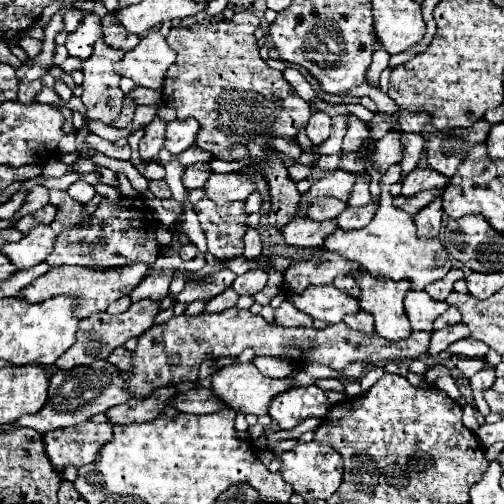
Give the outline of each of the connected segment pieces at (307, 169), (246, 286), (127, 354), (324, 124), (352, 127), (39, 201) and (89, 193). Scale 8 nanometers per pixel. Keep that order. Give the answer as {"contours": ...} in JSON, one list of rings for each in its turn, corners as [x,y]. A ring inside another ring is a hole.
{"contours":[[[[292,164],[290,168],[288,168],[288,174],[290,174],[290,178],[294,180],[294,182],[300,182],[300,180],[304,180],[304,178],[310,178],[310,174],[312,174],[312,166],[306,166],[306,164]]],[[[256,268],[256,270],[248,270],[246,274],[238,276],[238,278],[232,282],[230,288],[232,288],[236,294],[250,294],[250,296],[252,296],[252,294],[256,294],[256,292],[260,292],[260,290],[264,288],[266,280],[268,280],[266,272],[260,270],[260,268]]],[[[120,346],[116,352],[112,352],[110,356],[108,356],[108,362],[112,362],[118,370],[128,370],[130,366],[132,366],[132,352],[130,350],[126,350],[124,346]]],[[[314,112],[306,126],[306,134],[314,146],[322,144],[330,136],[330,116],[324,112]]],[[[348,114],[348,132],[342,142],[342,152],[356,152],[370,140],[370,126],[358,116]]],[[[34,186],[34,188],[30,188],[30,192],[24,200],[24,206],[16,212],[16,218],[30,214],[30,212],[36,212],[36,210],[44,208],[46,204],[48,204],[48,188],[46,186]]],[[[78,180],[78,182],[70,184],[68,194],[70,194],[74,200],[78,200],[80,204],[88,204],[88,202],[94,198],[96,190],[94,190],[92,184],[88,184],[88,182],[84,182],[84,180]]]]}

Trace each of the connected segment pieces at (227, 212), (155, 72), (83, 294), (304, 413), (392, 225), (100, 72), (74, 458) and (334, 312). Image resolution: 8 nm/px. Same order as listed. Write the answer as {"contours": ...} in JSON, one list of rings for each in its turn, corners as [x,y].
{"contours":[[[[202,198],[196,204],[196,214],[202,214],[202,230],[204,230],[206,240],[208,240],[208,250],[216,258],[240,256],[242,250],[244,250],[242,236],[248,230],[248,226],[246,226],[246,214],[244,214],[242,206],[244,206],[244,202],[228,202],[226,206],[216,206],[208,198]]],[[[150,32],[138,42],[134,50],[124,54],[124,58],[116,64],[116,72],[134,80],[138,86],[160,90],[166,70],[174,60],[176,54],[166,44],[164,36],[158,32]]],[[[130,264],[128,268],[106,268],[106,270],[92,270],[92,268],[84,268],[84,266],[58,266],[52,268],[50,272],[46,272],[44,276],[36,278],[28,288],[24,288],[20,292],[20,298],[26,298],[30,302],[42,302],[46,298],[54,298],[60,294],[68,294],[68,296],[76,296],[78,298],[78,308],[76,308],[76,316],[78,318],[88,318],[96,312],[104,312],[114,300],[130,294],[136,284],[140,284],[140,280],[150,272],[148,264]]],[[[318,386],[290,388],[288,392],[274,396],[272,404],[268,406],[270,418],[278,422],[278,426],[284,430],[298,426],[308,416],[324,418],[328,410],[330,410],[330,402],[324,390],[320,390]]],[[[393,164],[380,180],[381,198],[378,204],[378,212],[372,218],[372,222],[366,228],[358,230],[342,230],[340,226],[332,236],[328,236],[328,242],[324,242],[324,248],[330,252],[336,252],[348,260],[358,262],[364,270],[372,272],[372,276],[384,276],[392,280],[410,280],[414,290],[424,290],[428,284],[444,278],[448,270],[452,268],[450,256],[446,248],[440,244],[438,238],[418,238],[416,236],[416,224],[408,212],[394,206],[394,196],[390,194],[390,186],[400,179],[401,167]]],[[[98,40],[94,44],[94,52],[88,60],[84,60],[82,72],[84,72],[84,82],[82,82],[82,96],[80,100],[84,102],[86,108],[86,118],[90,122],[100,120],[104,124],[114,124],[120,118],[120,110],[122,110],[122,102],[124,102],[124,92],[120,90],[120,76],[114,72],[114,62],[118,62],[122,58],[122,52],[112,50],[110,46],[106,46],[102,40]]],[[[84,422],[76,428],[60,428],[44,434],[44,446],[54,468],[64,468],[70,464],[82,468],[96,460],[96,454],[100,452],[98,448],[110,442],[112,436],[110,422]]],[[[334,284],[306,288],[302,294],[290,296],[290,300],[300,312],[328,324],[338,324],[344,316],[360,312],[358,300],[340,292]]]]}

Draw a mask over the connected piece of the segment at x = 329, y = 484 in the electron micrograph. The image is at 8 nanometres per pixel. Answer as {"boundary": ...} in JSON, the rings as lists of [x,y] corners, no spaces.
{"boundary":[[[300,442],[294,450],[290,452],[284,452],[282,454],[282,478],[292,484],[294,492],[304,496],[306,500],[314,500],[314,498],[322,498],[322,500],[328,500],[328,496],[332,496],[338,486],[342,484],[342,456],[332,450],[332,448],[324,448],[320,446],[318,442]]]}

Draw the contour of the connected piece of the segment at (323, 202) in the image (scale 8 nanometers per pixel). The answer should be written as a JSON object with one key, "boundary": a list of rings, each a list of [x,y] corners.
{"boundary":[[[320,198],[314,206],[308,208],[308,218],[312,218],[312,220],[334,220],[344,208],[348,208],[346,202],[332,200],[332,198]]]}

